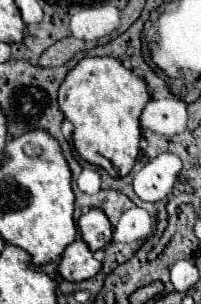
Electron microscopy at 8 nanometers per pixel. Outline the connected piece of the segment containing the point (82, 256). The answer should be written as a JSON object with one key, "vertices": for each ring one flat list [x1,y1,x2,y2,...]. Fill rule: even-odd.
{"vertices":[[79,240,69,244,67,250,63,252,59,262,59,274,65,280,79,282,79,280,93,278,101,270,101,266,103,264,93,256,93,250,83,240]]}

